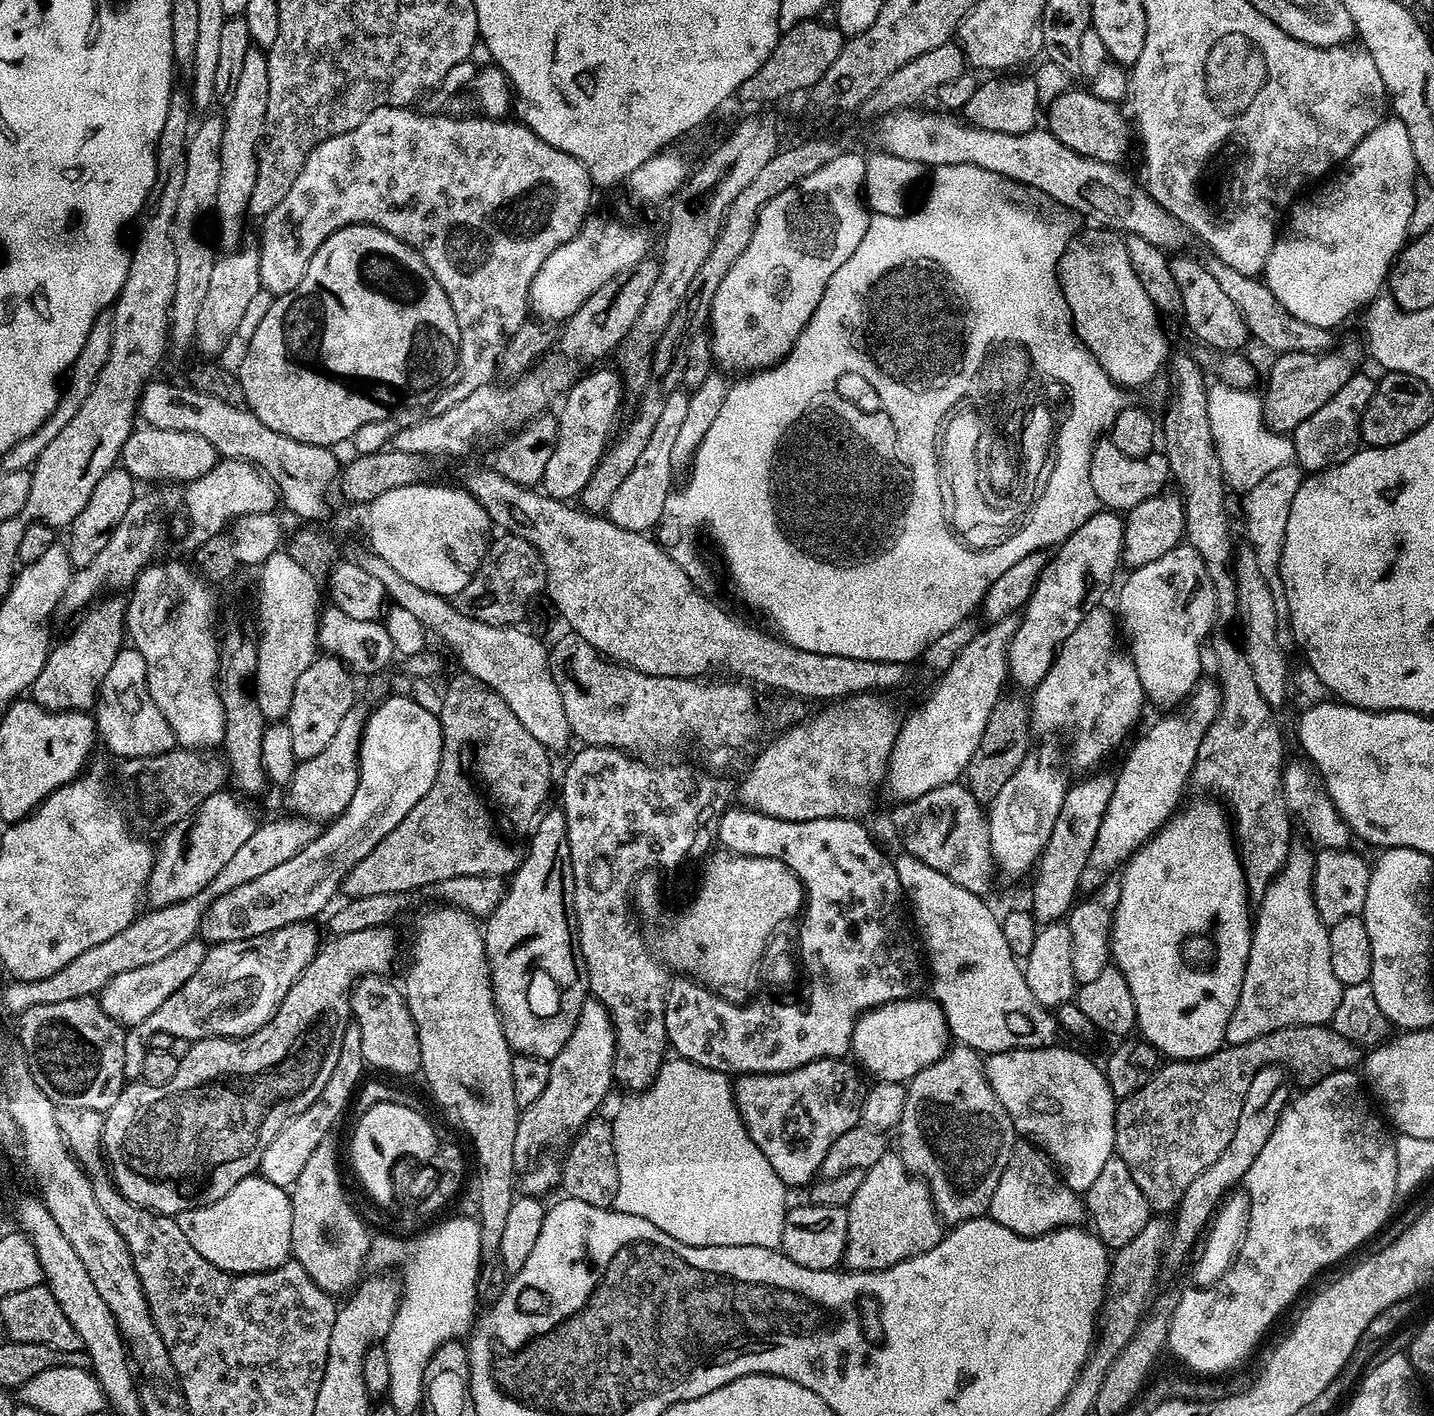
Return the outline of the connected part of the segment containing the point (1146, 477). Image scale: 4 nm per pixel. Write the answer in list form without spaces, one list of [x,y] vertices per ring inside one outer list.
[[[1101,438],[1092,448],[1090,480],[1097,501],[1105,509],[1127,510],[1138,506],[1138,502],[1146,498],[1159,496],[1169,487],[1168,457],[1163,454],[1127,456],[1122,454],[1122,450],[1118,450],[1118,446],[1114,446],[1111,438]]]

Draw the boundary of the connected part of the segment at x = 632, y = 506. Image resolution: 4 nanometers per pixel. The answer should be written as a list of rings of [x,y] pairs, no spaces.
[[[684,390],[679,391],[669,391],[665,395],[662,415],[659,416],[658,423],[650,434],[650,442],[646,442],[634,470],[630,470],[630,475],[623,480],[622,486],[618,486],[614,498],[610,498],[606,518],[614,522],[614,526],[622,526],[622,530],[647,533],[660,523],[660,515],[664,513],[664,507],[674,488],[672,485],[674,469],[670,454],[678,438],[678,429],[682,427],[682,421],[686,418],[686,406],[688,405],[689,393]]]

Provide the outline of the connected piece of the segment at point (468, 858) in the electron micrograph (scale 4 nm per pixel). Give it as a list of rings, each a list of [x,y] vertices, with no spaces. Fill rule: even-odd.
[[[462,672],[460,676],[451,680],[448,690],[445,689],[443,693],[443,704],[441,706],[438,719],[441,725],[441,732],[443,734],[443,750],[440,752],[439,772],[435,776],[434,784],[430,790],[423,796],[413,810],[406,814],[405,818],[399,822],[398,826],[394,826],[386,837],[382,838],[374,849],[370,850],[370,854],[366,854],[366,858],[362,858],[362,862],[358,862],[352,867],[352,871],[344,878],[342,885],[342,892],[345,897],[353,898],[366,895],[384,894],[384,893],[411,893],[416,888],[426,888],[431,884],[452,877],[460,876],[500,876],[505,877],[511,875],[515,871],[517,865],[522,859],[521,851],[516,851],[512,844],[516,843],[518,832],[524,830],[529,831],[531,826],[535,823],[536,817],[543,809],[542,804],[546,800],[546,795],[550,792],[552,784],[552,764],[550,758],[551,753],[543,746],[526,728],[524,724],[516,718],[516,714],[510,710],[510,706],[506,704],[504,699],[490,688],[487,684],[476,679],[475,677]]]

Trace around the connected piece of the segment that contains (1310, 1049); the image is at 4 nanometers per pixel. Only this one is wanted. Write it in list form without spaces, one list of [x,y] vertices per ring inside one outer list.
[[[1299,1024],[1279,1028],[1278,1030],[1271,1031],[1270,1034],[1260,1035],[1258,1038],[1250,1039],[1245,1043],[1225,1045],[1214,1055],[1210,1055],[1205,1059],[1167,1061],[1156,1071],[1153,1071],[1145,1079],[1143,1085],[1136,1089],[1132,1095],[1121,1099],[1117,1103],[1115,1112],[1115,1155],[1122,1158],[1126,1163],[1126,1166],[1129,1167],[1134,1182],[1137,1183],[1139,1190],[1144,1194],[1147,1204],[1151,1206],[1152,1210],[1158,1214],[1164,1214],[1160,1212],[1166,1211],[1169,1213],[1180,1203],[1182,1194],[1185,1192],[1186,1187],[1190,1186],[1194,1178],[1196,1178],[1207,1166],[1210,1166],[1210,1164],[1214,1162],[1214,1159],[1218,1158],[1218,1154],[1220,1154],[1222,1150],[1226,1150],[1226,1145],[1230,1142],[1235,1127],[1238,1126],[1238,1117],[1242,1112],[1242,1102],[1245,1101],[1245,1092],[1248,1089],[1248,1084],[1253,1081],[1254,1075],[1257,1074],[1258,1070],[1264,1067],[1273,1066],[1281,1066],[1290,1070],[1292,1068],[1298,1072],[1304,1073],[1303,1085],[1308,1087],[1316,1084],[1317,1081],[1328,1076],[1331,1072],[1353,1069],[1356,1066],[1354,1064],[1356,1062],[1358,1064],[1362,1058],[1362,1052],[1360,1056],[1360,1052],[1356,1047],[1358,1046],[1355,1041],[1336,1033],[1336,1031],[1329,1025]]]

